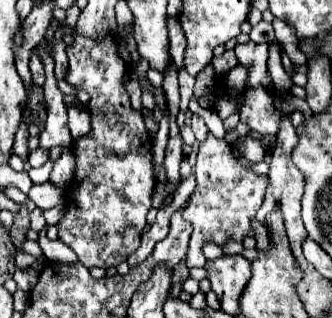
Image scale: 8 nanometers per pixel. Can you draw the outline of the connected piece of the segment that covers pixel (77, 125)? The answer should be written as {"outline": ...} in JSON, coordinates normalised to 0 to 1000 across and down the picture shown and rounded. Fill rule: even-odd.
{"outline":[[[205,330],[205,393],[211,393],[211,418],[217,437],[241,437],[253,425],[265,425],[271,412],[271,362],[253,343],[235,343],[229,330]]]}

